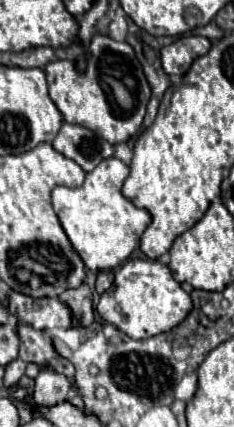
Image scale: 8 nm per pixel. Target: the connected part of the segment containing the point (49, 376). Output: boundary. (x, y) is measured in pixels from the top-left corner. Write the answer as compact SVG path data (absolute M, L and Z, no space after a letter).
M40 370L40 374L34 380L34 394L32 394L32 406L56 406L66 400L66 394L70 390L70 380L62 378L62 374L54 374L54 370Z

